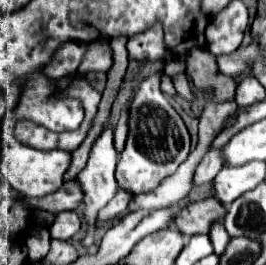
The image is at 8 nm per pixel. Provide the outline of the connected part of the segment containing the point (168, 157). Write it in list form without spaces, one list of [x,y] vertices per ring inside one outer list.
[[[162,73],[146,77],[130,103],[128,141],[116,165],[116,181],[120,189],[128,191],[130,195],[154,191],[164,177],[172,175],[178,169],[178,165],[186,161],[190,153],[188,129],[180,119],[180,115],[174,111],[174,107],[164,97],[164,93],[160,91],[160,79]]]

